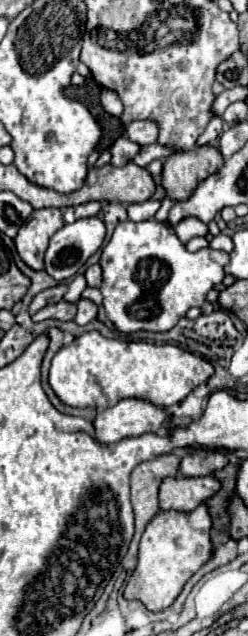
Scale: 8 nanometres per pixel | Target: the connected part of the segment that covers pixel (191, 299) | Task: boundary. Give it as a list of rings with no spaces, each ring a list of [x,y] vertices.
[[[126,220],[116,226],[110,242],[102,250],[100,266],[104,270],[102,296],[106,316],[124,332],[152,330],[166,332],[192,306],[202,306],[206,294],[222,282],[228,254],[222,250],[204,248],[188,252],[176,238],[168,222]]]

